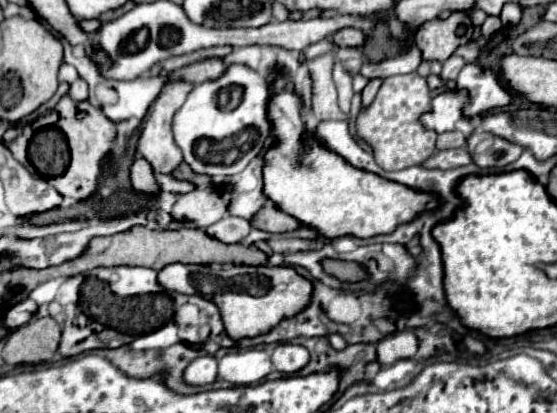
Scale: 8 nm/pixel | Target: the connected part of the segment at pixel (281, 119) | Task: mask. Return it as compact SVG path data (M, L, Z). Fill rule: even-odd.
M289 83L279 91L271 91L271 97L267 99L267 121L271 125L273 143L263 155L263 193L277 209L283 209L283 213L295 217L301 225L315 229L321 237L335 239L353 235L367 239L391 233L397 225L439 205L439 199L433 193L419 193L375 173L347 165L343 157L307 135L301 107L303 101Z

